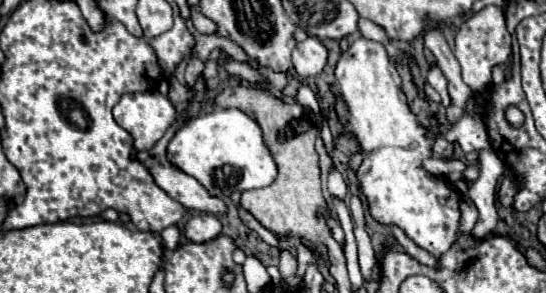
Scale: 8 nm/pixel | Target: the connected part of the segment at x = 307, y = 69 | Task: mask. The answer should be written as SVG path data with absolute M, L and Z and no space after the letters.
M307 37L293 49L293 67L299 77L315 77L327 65L327 49L317 37Z

